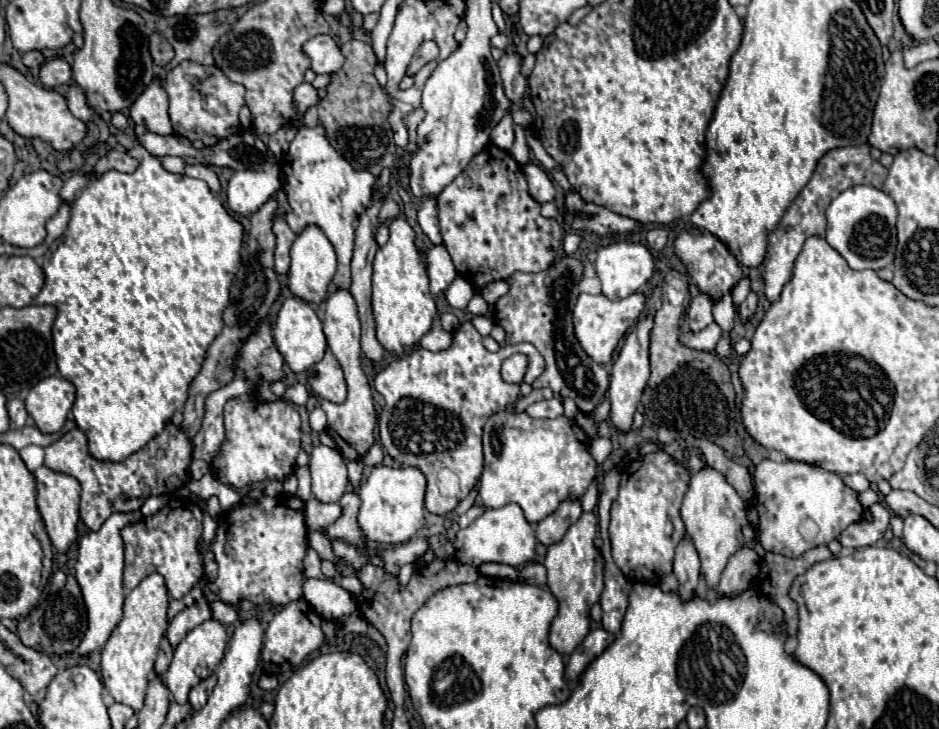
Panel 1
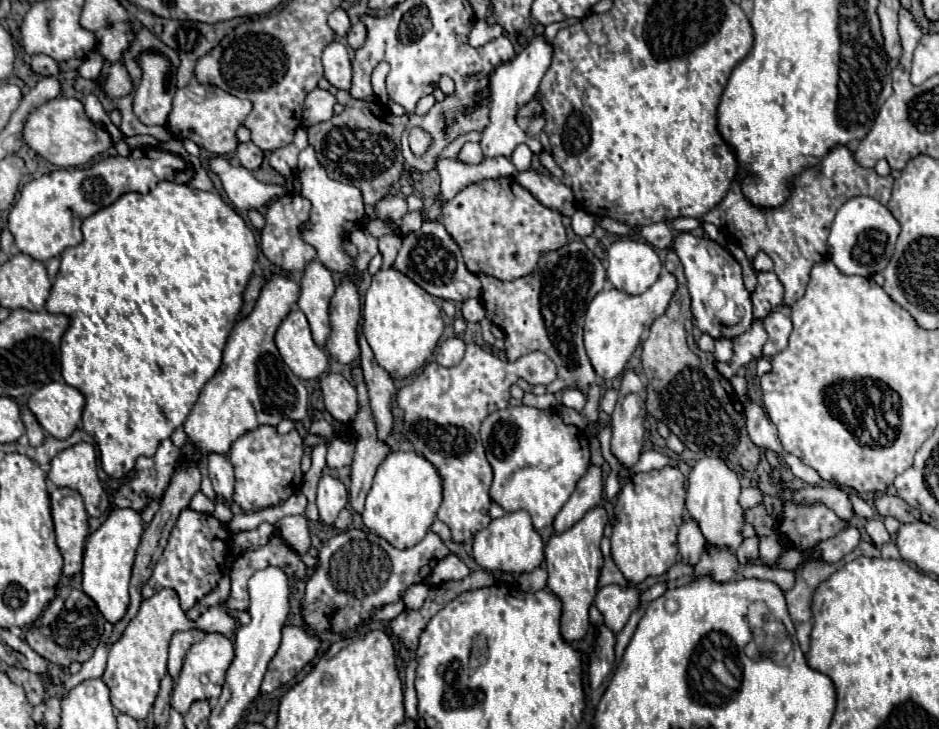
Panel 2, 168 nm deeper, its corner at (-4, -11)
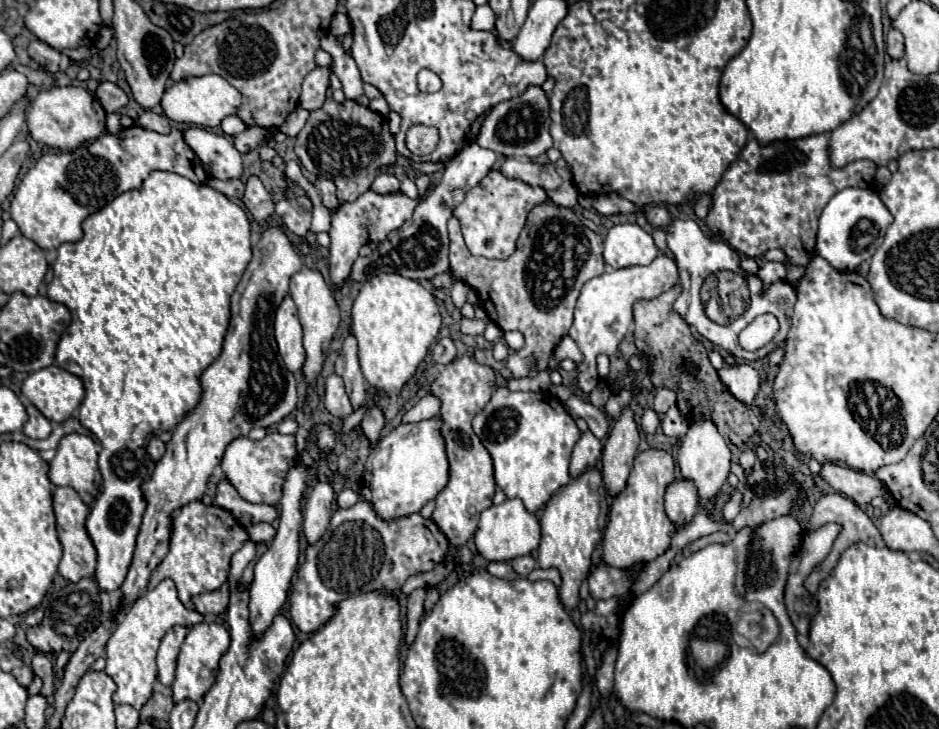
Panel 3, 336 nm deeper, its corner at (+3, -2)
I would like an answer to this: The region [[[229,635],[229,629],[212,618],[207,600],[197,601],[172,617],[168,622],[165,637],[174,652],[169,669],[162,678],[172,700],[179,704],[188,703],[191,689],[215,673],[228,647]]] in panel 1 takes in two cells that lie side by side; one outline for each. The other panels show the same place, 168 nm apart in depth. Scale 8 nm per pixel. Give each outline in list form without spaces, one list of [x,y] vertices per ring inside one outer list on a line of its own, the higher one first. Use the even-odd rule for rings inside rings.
[[[207,600],[197,601],[194,605],[183,608],[168,622],[166,638],[172,648],[177,648],[179,642],[192,629],[212,618],[211,609]]]
[[[211,618],[192,629],[179,642],[177,648],[174,648],[169,669],[162,678],[167,690],[170,691],[172,700],[179,704],[188,703],[191,689],[215,673],[218,663],[223,660],[225,650],[228,647],[229,635],[230,631],[226,626]]]

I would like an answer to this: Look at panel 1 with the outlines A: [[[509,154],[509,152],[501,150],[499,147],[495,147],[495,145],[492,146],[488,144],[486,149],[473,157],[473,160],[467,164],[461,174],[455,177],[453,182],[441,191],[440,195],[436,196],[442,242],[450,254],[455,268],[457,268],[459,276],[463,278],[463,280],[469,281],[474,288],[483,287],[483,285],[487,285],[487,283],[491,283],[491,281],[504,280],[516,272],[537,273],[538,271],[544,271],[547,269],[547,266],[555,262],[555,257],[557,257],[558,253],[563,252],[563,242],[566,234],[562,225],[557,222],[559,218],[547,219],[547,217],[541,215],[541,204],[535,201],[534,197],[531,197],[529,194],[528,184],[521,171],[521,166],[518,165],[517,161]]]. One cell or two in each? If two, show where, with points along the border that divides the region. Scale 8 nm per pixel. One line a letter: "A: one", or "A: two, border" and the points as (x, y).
A: one

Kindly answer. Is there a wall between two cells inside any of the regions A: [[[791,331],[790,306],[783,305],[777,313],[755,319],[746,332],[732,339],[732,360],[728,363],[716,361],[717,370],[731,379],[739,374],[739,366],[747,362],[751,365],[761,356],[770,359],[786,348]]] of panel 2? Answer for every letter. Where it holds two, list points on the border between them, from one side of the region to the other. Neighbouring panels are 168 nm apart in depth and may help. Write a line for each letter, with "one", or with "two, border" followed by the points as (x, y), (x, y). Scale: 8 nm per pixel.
A: two, border (764, 319), (763, 327), (767, 338), (762, 346), (762, 355)

